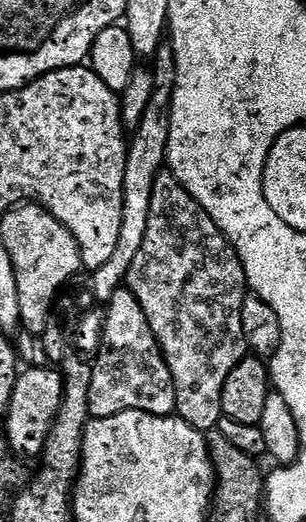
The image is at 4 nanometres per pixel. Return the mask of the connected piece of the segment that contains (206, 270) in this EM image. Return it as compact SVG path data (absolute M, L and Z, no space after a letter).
M172 172L156 175L148 232L136 259L132 259L124 285L136 295L166 356L176 391L177 416L204 435L217 429L223 416L224 383L228 383L232 367L248 355L240 323L248 286L230 240Z

